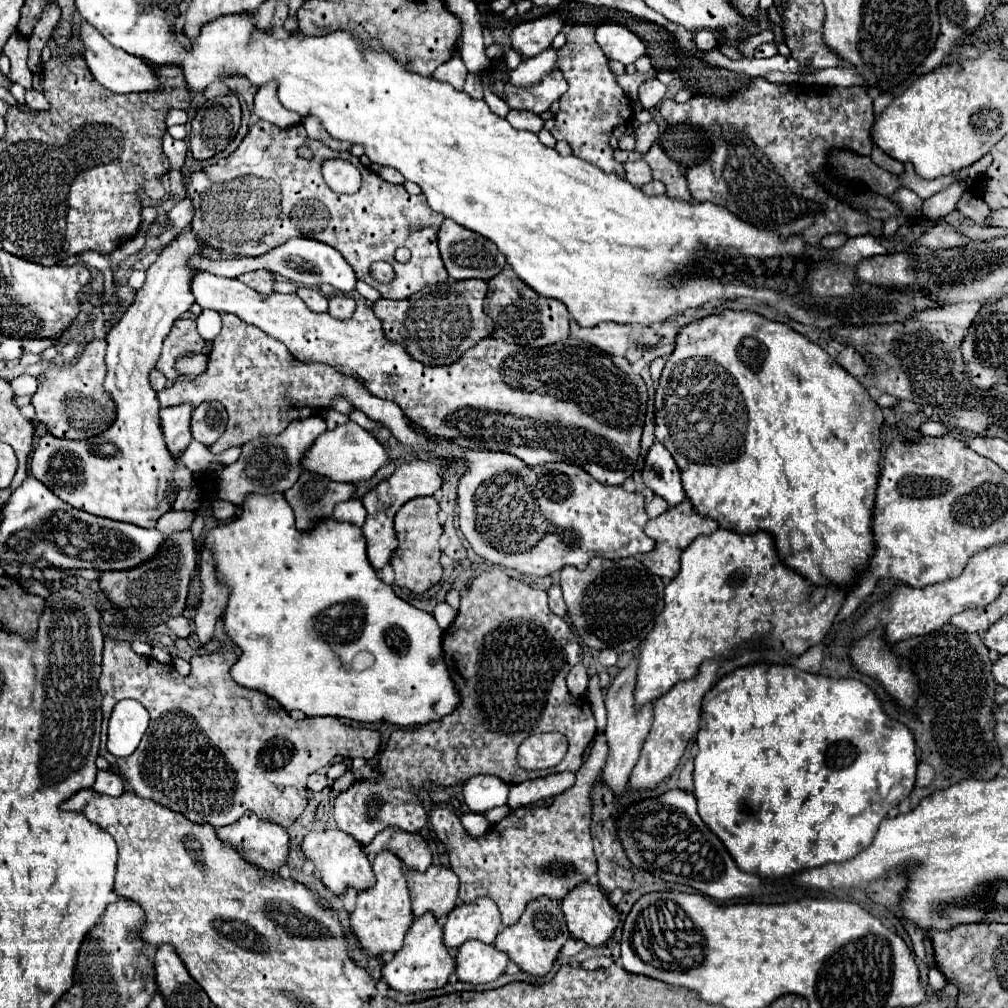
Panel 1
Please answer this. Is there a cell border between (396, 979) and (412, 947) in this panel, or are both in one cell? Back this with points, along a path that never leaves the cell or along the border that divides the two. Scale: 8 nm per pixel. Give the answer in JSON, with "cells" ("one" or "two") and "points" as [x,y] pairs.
{"cells":"one","points":[[392,976],[390,969]]}

